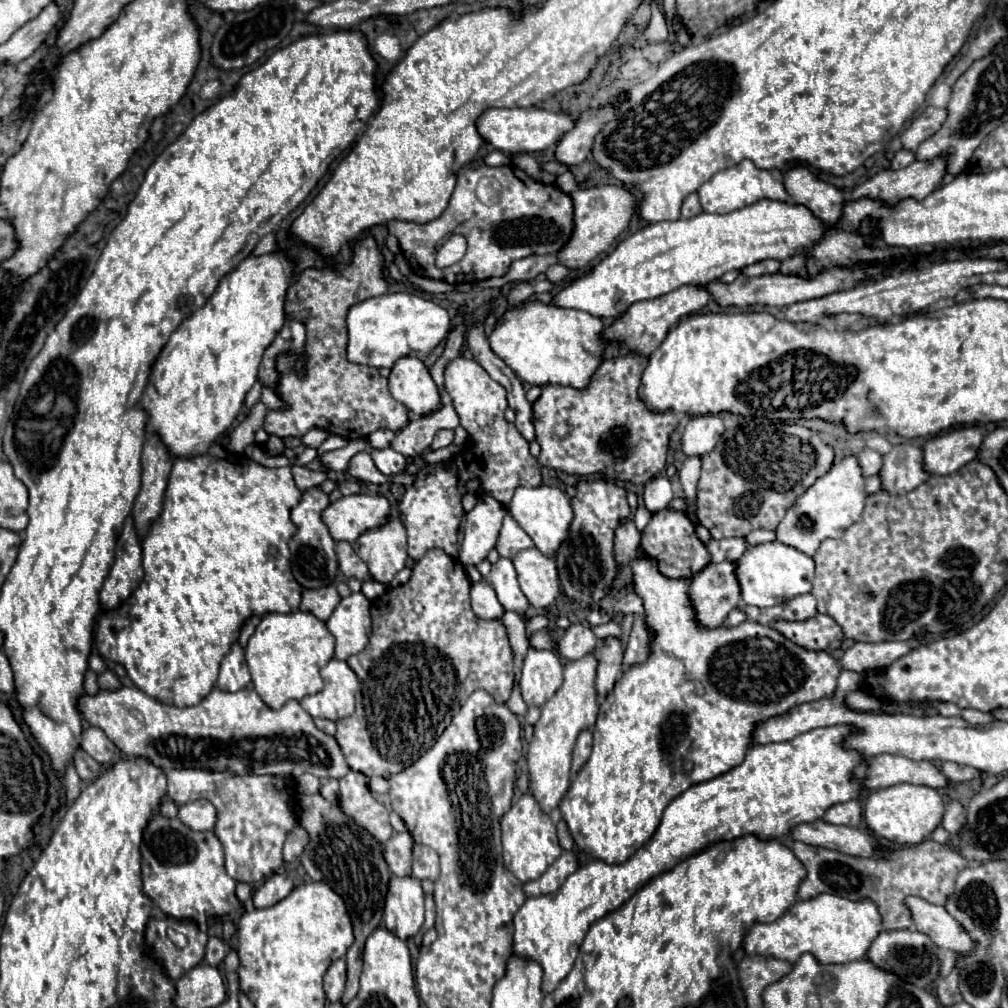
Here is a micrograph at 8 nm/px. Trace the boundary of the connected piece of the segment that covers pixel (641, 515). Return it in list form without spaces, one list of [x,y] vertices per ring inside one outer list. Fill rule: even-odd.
[[[638,506],[633,514],[633,520],[638,530],[643,530],[651,519],[652,514],[644,507]]]

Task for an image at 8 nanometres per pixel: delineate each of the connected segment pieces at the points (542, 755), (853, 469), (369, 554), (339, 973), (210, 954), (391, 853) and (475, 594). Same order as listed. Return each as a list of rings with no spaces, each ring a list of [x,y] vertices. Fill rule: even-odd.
[[[593,654],[567,662],[565,664],[565,680],[555,696],[541,708],[541,718],[535,724],[535,734],[529,742],[527,750],[527,766],[529,766],[529,790],[535,796],[537,804],[543,812],[551,812],[557,808],[561,798],[565,796],[571,784],[571,752],[575,746],[575,738],[583,728],[593,728],[599,702],[595,690],[595,668],[597,660]]]
[[[847,456],[841,462],[833,464],[833,468],[825,476],[821,476],[811,488],[807,488],[807,492],[803,492],[787,510],[785,518],[775,530],[777,540],[807,556],[813,556],[823,540],[843,536],[843,532],[861,518],[861,510],[867,498],[863,484],[865,478],[861,476],[861,468],[855,456]]]
[[[393,510],[391,516],[389,516],[389,520],[383,526],[377,526],[373,530],[365,530],[353,542],[353,550],[369,566],[369,572],[371,572],[371,576],[377,582],[389,584],[393,580],[393,576],[405,566],[405,560],[407,560],[407,530],[405,530],[401,512],[399,510]]]
[[[339,958],[329,966],[329,970],[325,974],[325,980],[323,980],[325,994],[327,994],[329,1002],[339,1002],[341,1000],[341,994],[345,990],[345,980],[347,980],[345,972],[347,972],[345,958]]]
[[[209,938],[205,948],[205,962],[211,966],[219,966],[227,952],[229,952],[229,946],[221,938]]]
[[[409,832],[393,834],[391,840],[383,842],[385,860],[395,876],[411,874],[411,846],[413,846],[413,838]]]
[[[481,580],[481,582],[473,584],[473,588],[471,588],[471,606],[473,606],[473,612],[479,618],[485,618],[485,620],[501,618],[503,612],[505,612],[505,608],[497,600],[497,594],[495,594],[493,586],[487,580]]]

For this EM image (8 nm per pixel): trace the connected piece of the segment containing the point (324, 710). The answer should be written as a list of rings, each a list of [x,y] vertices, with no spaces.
[[[333,658],[321,668],[321,678],[325,688],[317,694],[305,696],[299,704],[313,718],[341,720],[351,716],[355,712],[355,690],[359,688],[355,672],[347,666],[347,662]]]

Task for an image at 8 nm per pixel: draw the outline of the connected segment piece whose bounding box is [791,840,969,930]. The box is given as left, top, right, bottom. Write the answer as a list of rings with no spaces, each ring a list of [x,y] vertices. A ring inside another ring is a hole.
[[[923,840],[917,846],[903,846],[903,848],[889,850],[885,858],[881,858],[883,854],[881,850],[875,854],[875,858],[855,858],[855,856],[839,854],[835,850],[809,846],[805,842],[793,842],[791,850],[807,870],[807,876],[803,878],[797,892],[801,900],[809,900],[823,892],[831,892],[849,900],[869,898],[877,904],[883,916],[885,930],[913,928],[909,910],[903,904],[903,900],[909,894],[921,896],[931,904],[945,904],[949,894],[953,892],[957,874],[969,866],[969,862],[963,860],[957,852],[933,840]],[[847,890],[849,890],[849,896],[847,896]]]

